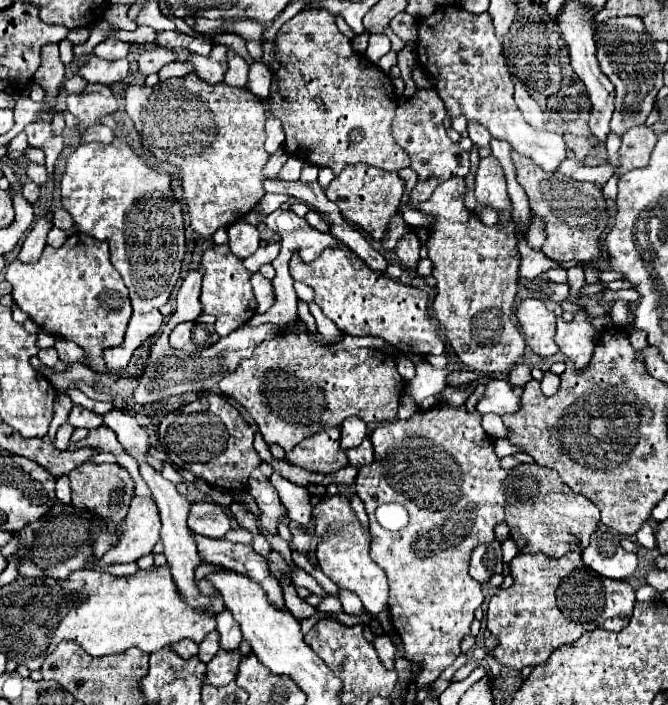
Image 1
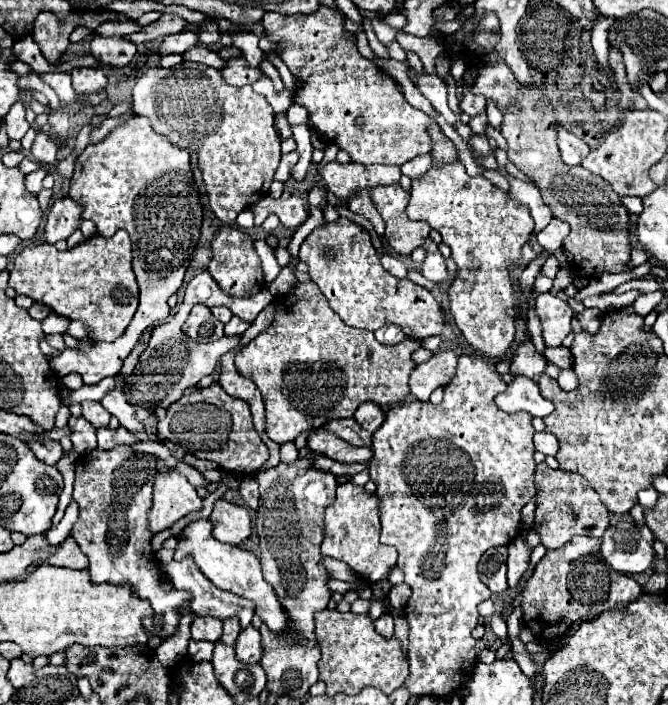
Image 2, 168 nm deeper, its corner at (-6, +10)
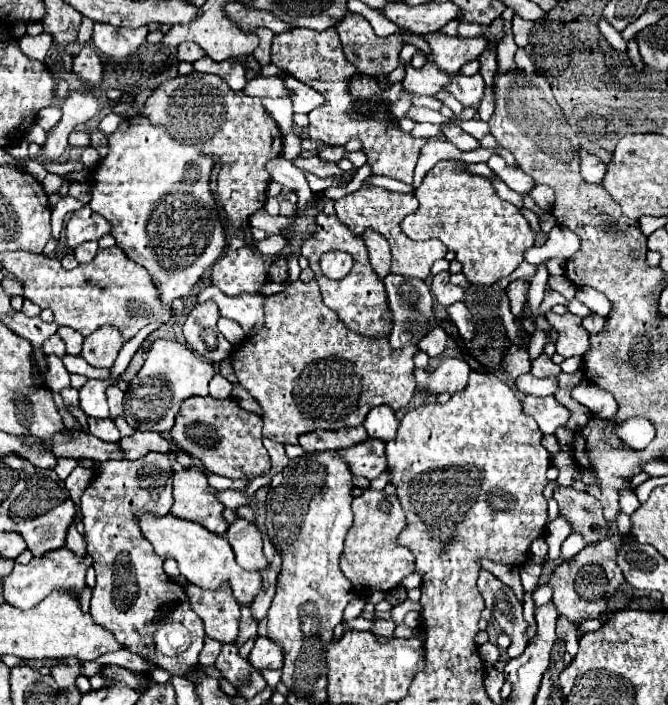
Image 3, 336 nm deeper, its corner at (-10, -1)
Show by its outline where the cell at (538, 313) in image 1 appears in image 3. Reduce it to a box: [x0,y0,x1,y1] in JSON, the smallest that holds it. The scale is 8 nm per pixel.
[546,311,590,357]

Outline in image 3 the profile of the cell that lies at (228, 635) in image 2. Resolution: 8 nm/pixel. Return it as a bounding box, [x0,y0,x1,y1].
[236,605,258,647]

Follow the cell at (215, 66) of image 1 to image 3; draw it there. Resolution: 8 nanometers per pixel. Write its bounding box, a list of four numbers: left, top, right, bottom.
[244,75,292,99]

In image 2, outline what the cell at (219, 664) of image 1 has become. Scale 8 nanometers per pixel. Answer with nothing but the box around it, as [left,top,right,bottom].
[234,626,262,664]

